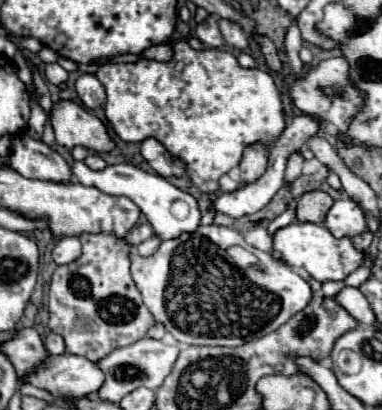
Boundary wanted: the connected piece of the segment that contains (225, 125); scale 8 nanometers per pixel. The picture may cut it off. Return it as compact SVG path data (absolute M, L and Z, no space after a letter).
M187 41L173 45L171 61L139 59L123 65L101 65L97 79L107 91L105 115L123 141L143 141L145 137L159 139L167 151L185 163L185 175L201 193L217 193L221 175L241 163L241 155L249 143L265 143L267 147L283 133L285 117L277 85L269 71L259 67L245 69L237 63L231 51L201 49L195 51Z

